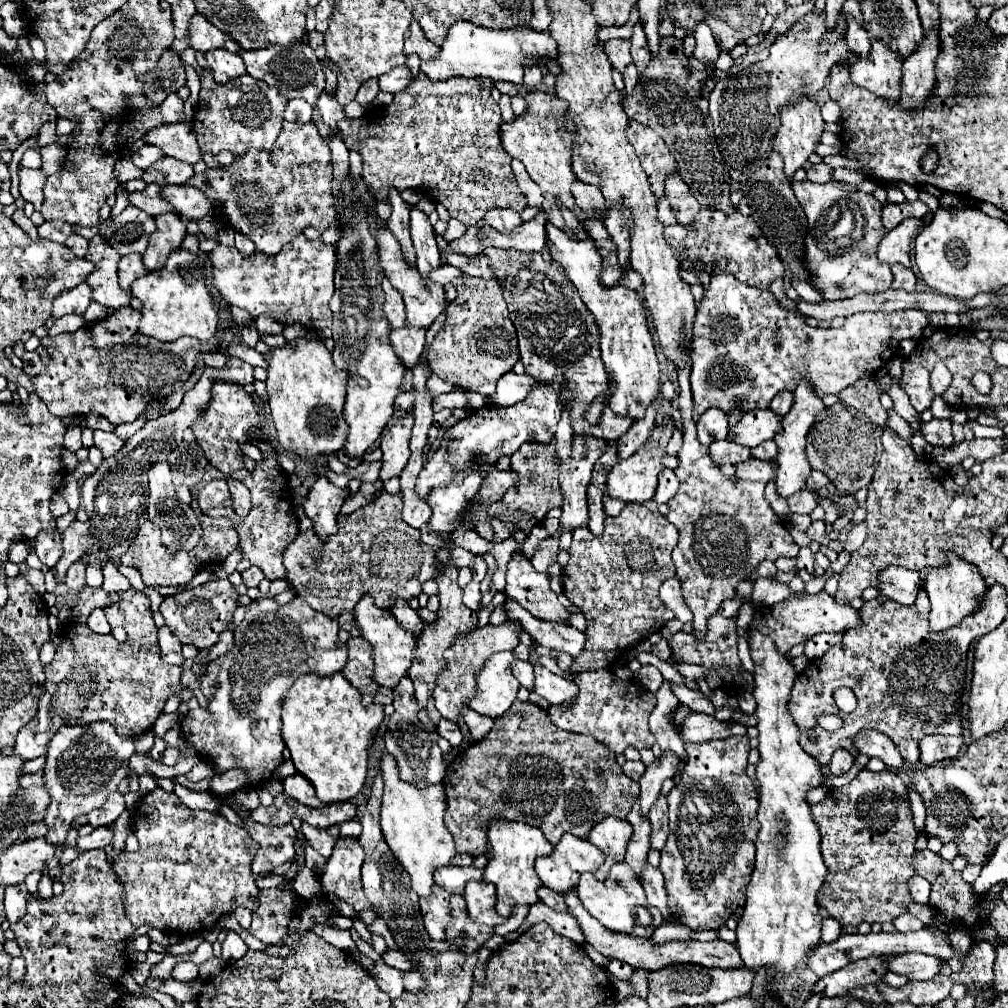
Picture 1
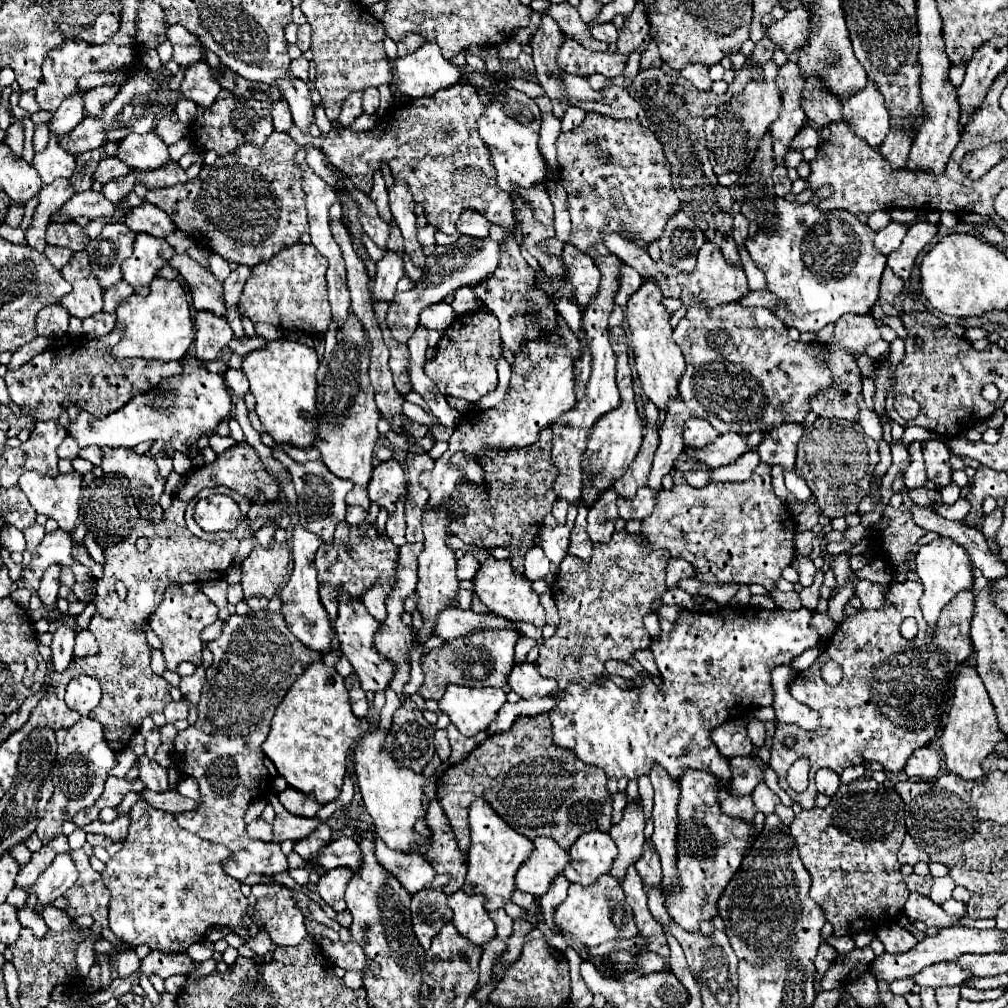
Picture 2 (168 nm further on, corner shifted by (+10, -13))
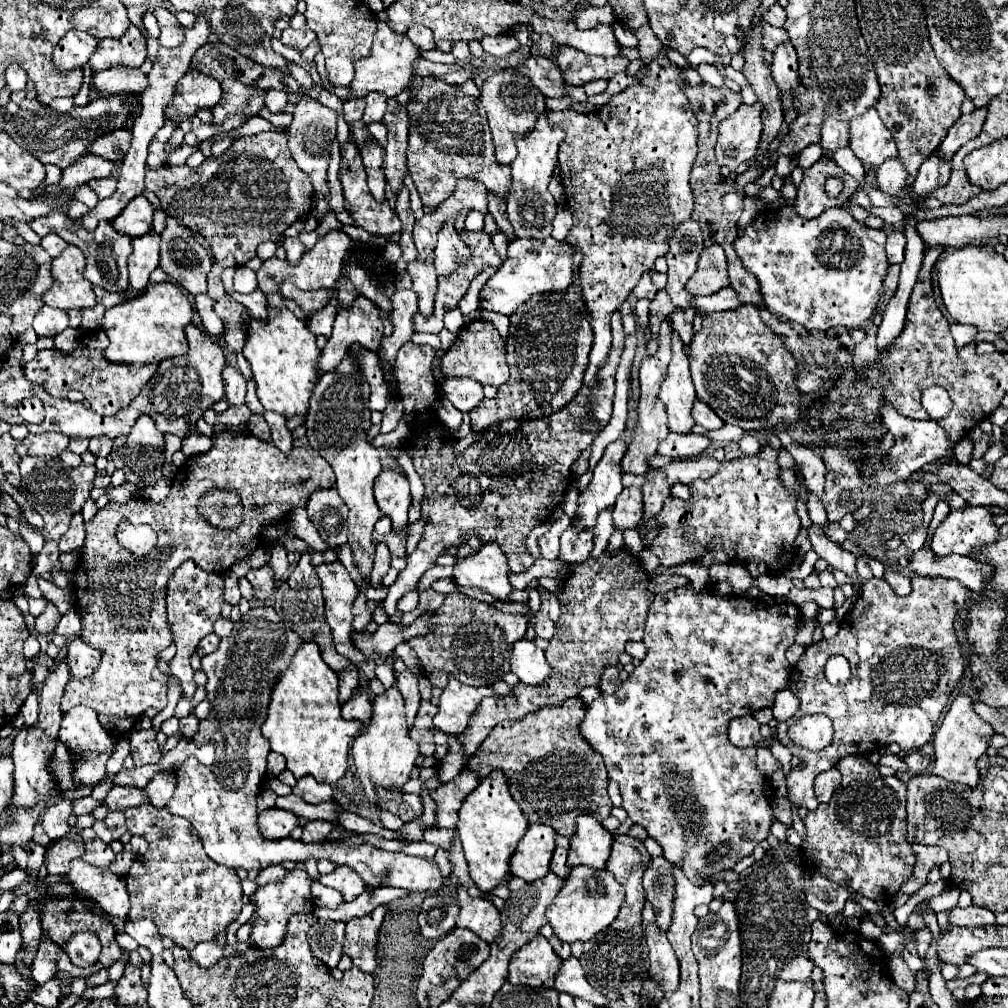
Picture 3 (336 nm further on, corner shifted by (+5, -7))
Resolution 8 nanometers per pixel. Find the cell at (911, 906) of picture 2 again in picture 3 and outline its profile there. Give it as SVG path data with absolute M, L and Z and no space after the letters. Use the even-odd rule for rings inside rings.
M970 905L966 909L954 907L948 919L950 919L950 925L962 925L962 927L986 927L986 925L998 927L996 915L990 909L982 909L982 907L978 909L976 905Z

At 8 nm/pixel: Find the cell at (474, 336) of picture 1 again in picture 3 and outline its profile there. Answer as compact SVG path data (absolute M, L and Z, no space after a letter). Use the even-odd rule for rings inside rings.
M474 321L470 325L464 325L458 333L454 345L450 351L446 351L442 359L442 373L444 377L474 377L482 385L494 385L500 387L508 381L508 363L506 363L506 351L504 351L504 339L496 331L494 325L486 321Z

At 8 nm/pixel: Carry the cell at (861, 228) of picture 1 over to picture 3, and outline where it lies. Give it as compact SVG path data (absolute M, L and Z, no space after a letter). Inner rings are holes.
M786 205L782 209L766 209L762 213L758 213L754 217L752 223L748 223L744 229L742 229L742 237L738 235L736 241L734 241L734 249L736 249L736 255L740 257L742 265L758 279L760 283L760 293L764 297L764 303L766 303L766 309L774 315L786 315L790 321L796 321L800 323L804 329L808 331L826 331L826 329L832 329L836 325L844 325L848 329L854 329L854 327L864 327L866 321L874 315L874 309L878 305L878 299L880 299L880 287L882 287L882 281L888 273L888 259L886 259L886 251L884 251L884 243L886 243L886 233L882 229L870 229L862 223L858 223L846 209L826 209L824 213L820 213L818 217L814 219L802 219L796 209L792 205Z

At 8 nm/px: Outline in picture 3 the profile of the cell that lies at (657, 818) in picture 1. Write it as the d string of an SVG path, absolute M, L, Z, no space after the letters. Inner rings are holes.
M652 859L644 873L644 891L646 901L652 905L656 913L656 925L660 931L668 931L672 923L672 901L674 901L674 881L672 881L672 865L664 859Z

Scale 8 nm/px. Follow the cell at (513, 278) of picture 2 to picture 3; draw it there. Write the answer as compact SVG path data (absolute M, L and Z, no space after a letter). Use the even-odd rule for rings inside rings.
M488 195L488 211L494 215L494 219L496 219L496 223L498 223L498 229L500 229L504 235L508 235L510 239L514 239L514 229L512 229L510 221L508 221L508 215L506 215L504 197L498 199L498 197Z

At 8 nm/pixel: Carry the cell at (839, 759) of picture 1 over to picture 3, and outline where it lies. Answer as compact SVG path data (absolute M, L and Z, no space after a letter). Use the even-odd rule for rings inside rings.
M828 769L828 771L820 773L814 781L814 791L816 791L818 801L828 803L838 785L840 785L840 773L836 769Z

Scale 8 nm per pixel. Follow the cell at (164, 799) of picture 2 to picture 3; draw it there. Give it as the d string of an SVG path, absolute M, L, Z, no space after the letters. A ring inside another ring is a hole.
M114 787L106 795L102 805L106 805L108 811L124 811L128 807L136 807L146 801L148 799L144 795L144 789L140 789L140 787Z

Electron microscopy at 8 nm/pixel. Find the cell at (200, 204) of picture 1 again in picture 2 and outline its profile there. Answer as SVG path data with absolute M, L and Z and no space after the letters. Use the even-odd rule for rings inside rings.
M147 201L141 207L131 209L131 213L125 217L125 225L135 233L149 233L155 237L167 237L177 231L173 219L163 209L157 209Z

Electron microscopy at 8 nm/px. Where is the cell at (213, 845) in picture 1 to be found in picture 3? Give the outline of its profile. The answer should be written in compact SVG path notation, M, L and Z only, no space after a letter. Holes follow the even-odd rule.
M152 805L130 807L124 811L124 815L126 815L128 831L148 841L148 853L138 857L126 875L128 895L132 903L128 919L142 919L142 917L152 919L162 937L170 937L176 945L186 949L194 949L202 941L212 941L232 921L236 921L242 909L240 877L232 867L218 865L204 853L200 845L200 837L196 835L190 821L184 821L182 817L174 817L166 807L154 809Z

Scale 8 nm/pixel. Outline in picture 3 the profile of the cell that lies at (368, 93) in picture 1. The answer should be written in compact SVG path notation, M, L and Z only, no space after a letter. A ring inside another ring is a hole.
M348 99L344 101L344 119L346 123L354 123L360 121L364 115L364 99Z

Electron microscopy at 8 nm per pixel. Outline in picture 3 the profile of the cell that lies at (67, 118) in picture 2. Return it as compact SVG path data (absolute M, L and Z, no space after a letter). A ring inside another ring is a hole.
M114 67L102 73L96 73L94 83L104 93L116 93L116 91L132 91L142 93L148 87L148 77L134 67Z

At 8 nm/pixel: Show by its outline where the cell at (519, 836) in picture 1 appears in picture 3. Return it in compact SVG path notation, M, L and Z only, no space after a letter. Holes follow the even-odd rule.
M500 769L484 777L480 785L464 799L458 811L456 829L462 841L468 867L470 867L470 875L482 893L490 893L496 885L504 881L510 869L508 859L512 857L512 851L516 849L522 835L526 833L526 827L528 827L528 821L522 817L516 801L512 801L504 771Z

